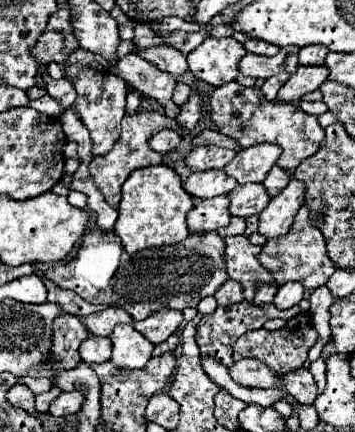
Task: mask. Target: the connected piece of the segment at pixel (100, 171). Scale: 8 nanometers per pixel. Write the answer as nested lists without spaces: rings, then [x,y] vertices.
[[[136,112],[134,116],[124,116],[122,120],[122,136],[120,140],[114,144],[114,148],[106,154],[106,156],[94,156],[88,170],[90,170],[90,176],[94,180],[94,184],[98,186],[98,190],[104,194],[104,200],[112,206],[112,208],[118,208],[118,202],[120,202],[120,188],[124,184],[124,180],[132,174],[132,170],[136,168],[142,168],[146,166],[158,165],[162,163],[162,155],[153,150],[150,150],[148,146],[148,140],[164,130],[164,128],[172,128],[176,130],[178,134],[184,134],[182,132],[182,126],[176,124],[174,118],[168,118],[166,114],[160,114],[160,112]]]

